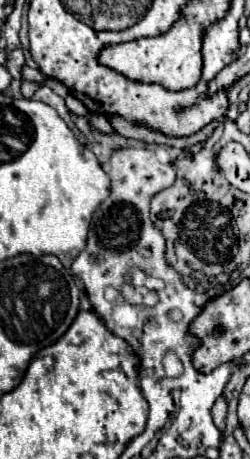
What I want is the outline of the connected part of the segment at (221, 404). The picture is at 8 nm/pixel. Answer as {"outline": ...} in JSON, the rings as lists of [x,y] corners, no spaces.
{"outline":[[[220,396],[218,398],[218,402],[214,404],[214,408],[212,408],[212,416],[214,416],[214,424],[220,428],[220,432],[224,434],[224,430],[226,430],[226,402],[224,402],[224,398]]]}

